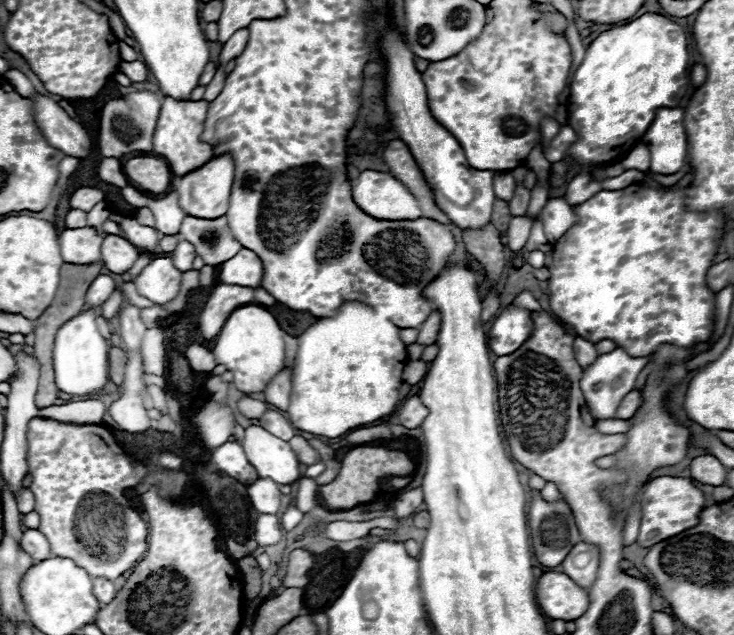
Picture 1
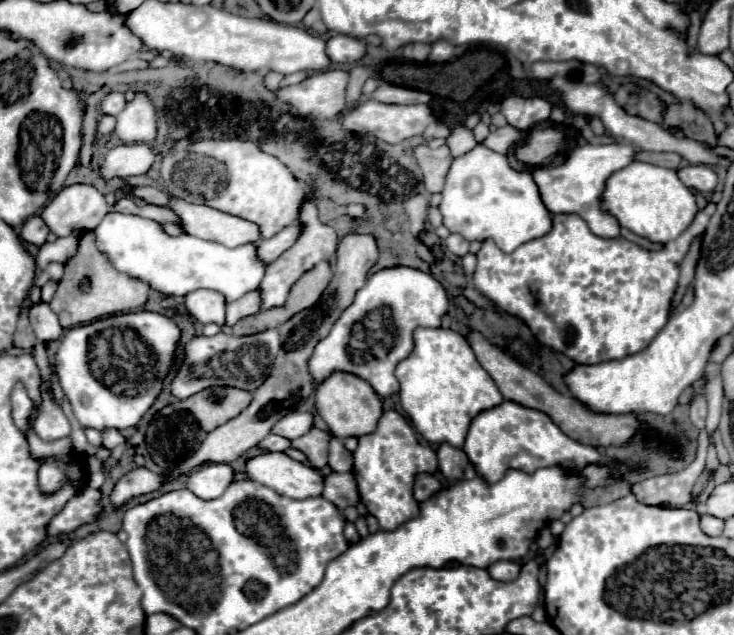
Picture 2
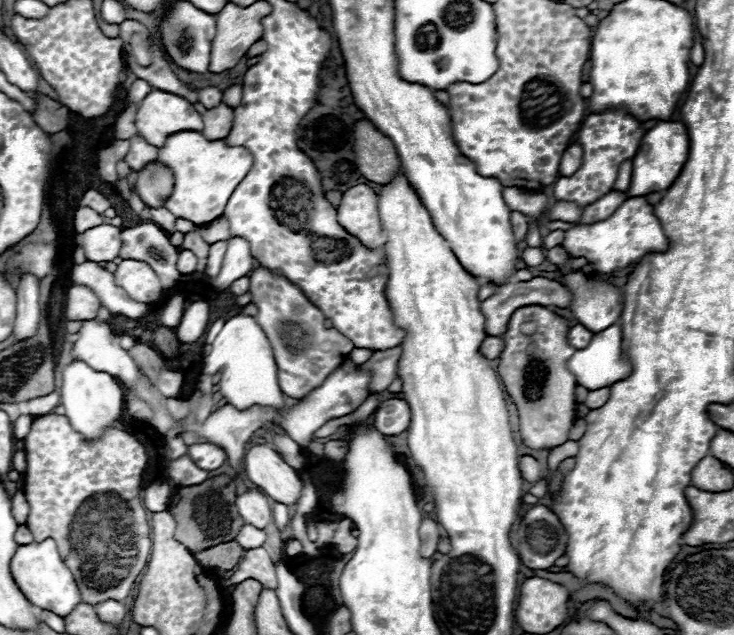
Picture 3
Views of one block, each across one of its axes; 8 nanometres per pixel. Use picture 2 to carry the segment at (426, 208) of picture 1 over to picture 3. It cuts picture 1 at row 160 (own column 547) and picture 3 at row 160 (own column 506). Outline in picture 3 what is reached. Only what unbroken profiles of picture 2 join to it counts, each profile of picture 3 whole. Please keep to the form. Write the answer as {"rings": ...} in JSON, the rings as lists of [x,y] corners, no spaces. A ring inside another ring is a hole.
{"rings":[[[360,120],[354,126],[356,136],[356,166],[364,178],[388,184],[400,170],[400,158],[388,136],[382,136],[368,120]]]}

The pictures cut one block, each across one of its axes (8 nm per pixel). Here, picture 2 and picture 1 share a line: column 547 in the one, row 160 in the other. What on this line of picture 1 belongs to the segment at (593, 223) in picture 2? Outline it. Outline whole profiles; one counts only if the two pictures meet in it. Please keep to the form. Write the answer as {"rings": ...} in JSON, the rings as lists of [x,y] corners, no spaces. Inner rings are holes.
{"rings":[[[166,96],[162,100],[162,108],[160,108],[160,116],[158,116],[156,132],[154,132],[154,150],[152,152],[156,156],[162,156],[168,162],[174,176],[184,176],[186,172],[208,162],[212,156],[210,144],[200,140],[204,120],[206,120],[206,110],[208,110],[208,102],[204,102],[204,100],[190,102],[190,100],[174,100],[170,96]]]}

